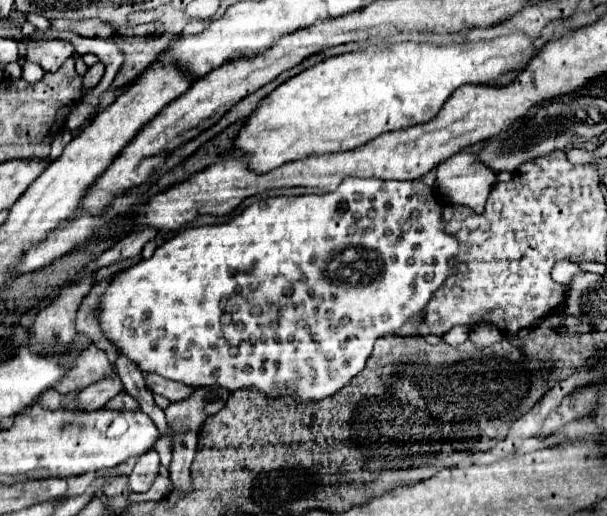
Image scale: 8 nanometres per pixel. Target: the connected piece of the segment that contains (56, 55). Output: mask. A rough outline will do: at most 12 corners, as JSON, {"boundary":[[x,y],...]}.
{"boundary":[[32,41],[26,59],[58,71],[76,49],[70,41]]}

